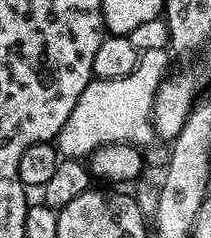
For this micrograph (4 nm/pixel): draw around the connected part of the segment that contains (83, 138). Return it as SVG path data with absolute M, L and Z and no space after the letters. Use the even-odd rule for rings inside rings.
M168 49L149 50L137 59L136 68L119 80L103 80L94 78L83 88L79 100L75 100L75 108L71 108L71 116L59 128L55 145L62 158L88 159L99 148L123 144L146 148L155 142L153 129L153 105L157 89L161 81L170 73Z

